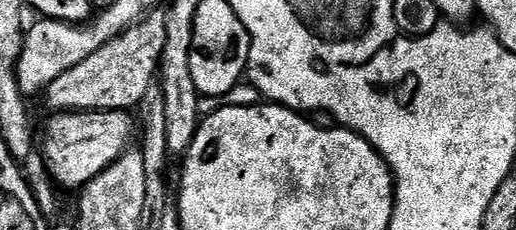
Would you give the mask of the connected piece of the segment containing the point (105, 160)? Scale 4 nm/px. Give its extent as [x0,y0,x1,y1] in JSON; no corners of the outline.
[40,111,136,192]

